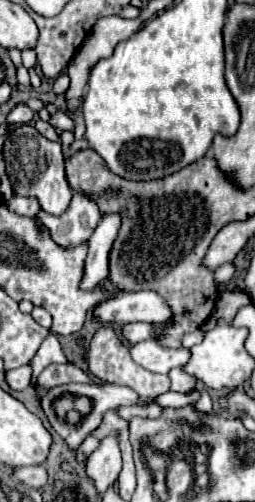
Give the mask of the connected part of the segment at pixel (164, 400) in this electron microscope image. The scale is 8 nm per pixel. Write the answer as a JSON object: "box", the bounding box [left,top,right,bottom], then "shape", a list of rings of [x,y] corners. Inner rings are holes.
{"box":[157,390,199,408],"shape":[[[193,390],[193,392],[187,392],[187,394],[179,394],[179,392],[167,392],[167,394],[161,394],[157,398],[159,406],[171,406],[171,408],[179,408],[179,406],[185,406],[189,402],[197,402],[199,400],[199,390]]]}

